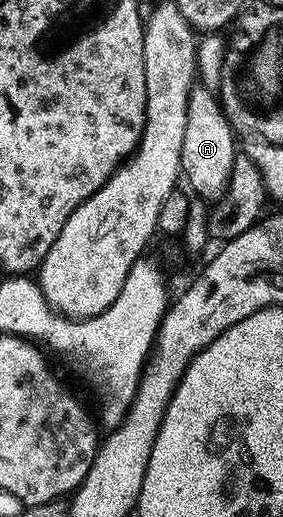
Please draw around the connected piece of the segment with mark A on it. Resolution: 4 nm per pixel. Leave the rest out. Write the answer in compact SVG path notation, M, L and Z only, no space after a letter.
M202 85L192 87L191 107L185 121L185 141L181 141L181 175L185 183L187 179L186 186L203 199L218 200L227 187L236 154L237 135L227 120L220 98Z

